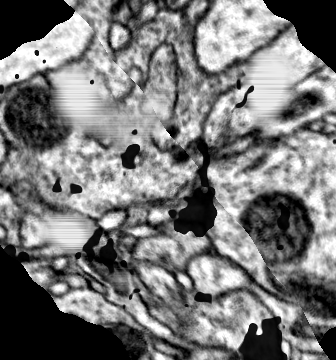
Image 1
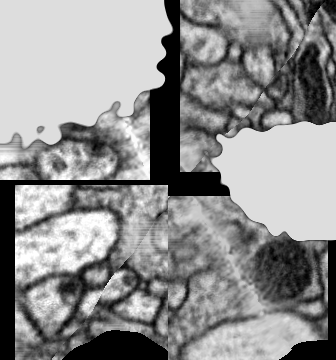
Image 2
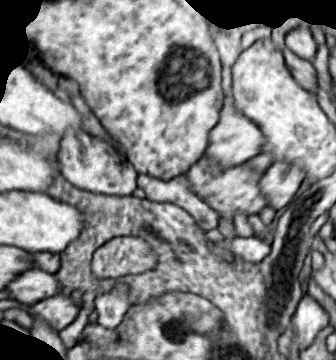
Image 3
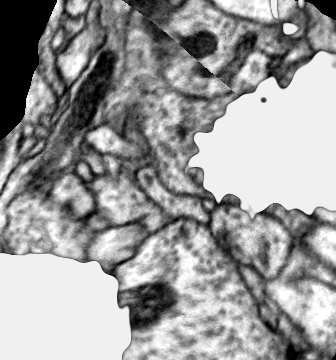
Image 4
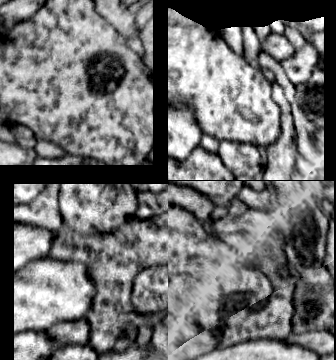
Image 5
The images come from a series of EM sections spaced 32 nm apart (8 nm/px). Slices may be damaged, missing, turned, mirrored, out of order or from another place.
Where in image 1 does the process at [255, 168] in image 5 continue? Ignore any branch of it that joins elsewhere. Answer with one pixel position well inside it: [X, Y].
[158, 280]

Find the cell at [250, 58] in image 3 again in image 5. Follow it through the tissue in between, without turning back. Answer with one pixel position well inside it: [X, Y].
[231, 100]

